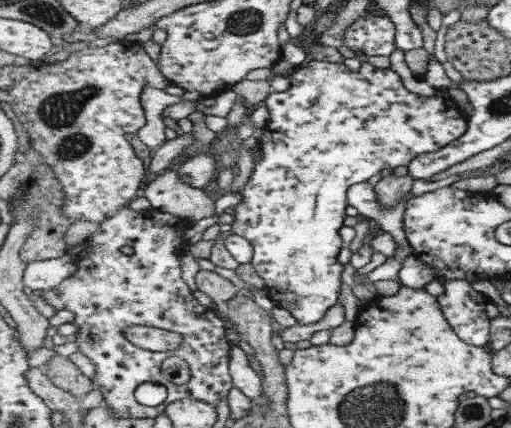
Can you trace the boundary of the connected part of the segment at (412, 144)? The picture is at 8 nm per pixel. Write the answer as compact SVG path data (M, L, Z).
M309 59L307 66L300 67L297 72L291 76L291 86L286 91L273 91L267 99L265 106L271 108L271 120L264 128L264 135L259 139L258 146L263 149L265 156L259 164L246 184L243 192L244 203L236 206L236 221L232 224L233 230L237 235L246 236L253 242L256 249L256 256L253 264L263 276L267 283L267 291L270 298L277 303L279 307L289 310L302 325L312 325L322 321L326 314L330 312L339 302L341 296L341 278L343 278L343 270L345 265L339 262L339 254L343 252L341 248L345 246L342 236L342 228L347 220L347 208L350 205L350 189L351 186L368 182L373 176L381 175L383 170L396 169L399 166L410 167L415 157L419 157L424 153L438 152L453 142L459 141L470 130L470 122L459 110L455 100L452 100L447 93L438 90L438 95L427 97L421 94L415 94L411 90L407 90L403 78L391 68L382 69L368 61L362 64L361 70L352 72L351 68L344 63L332 63L327 61L319 61Z

